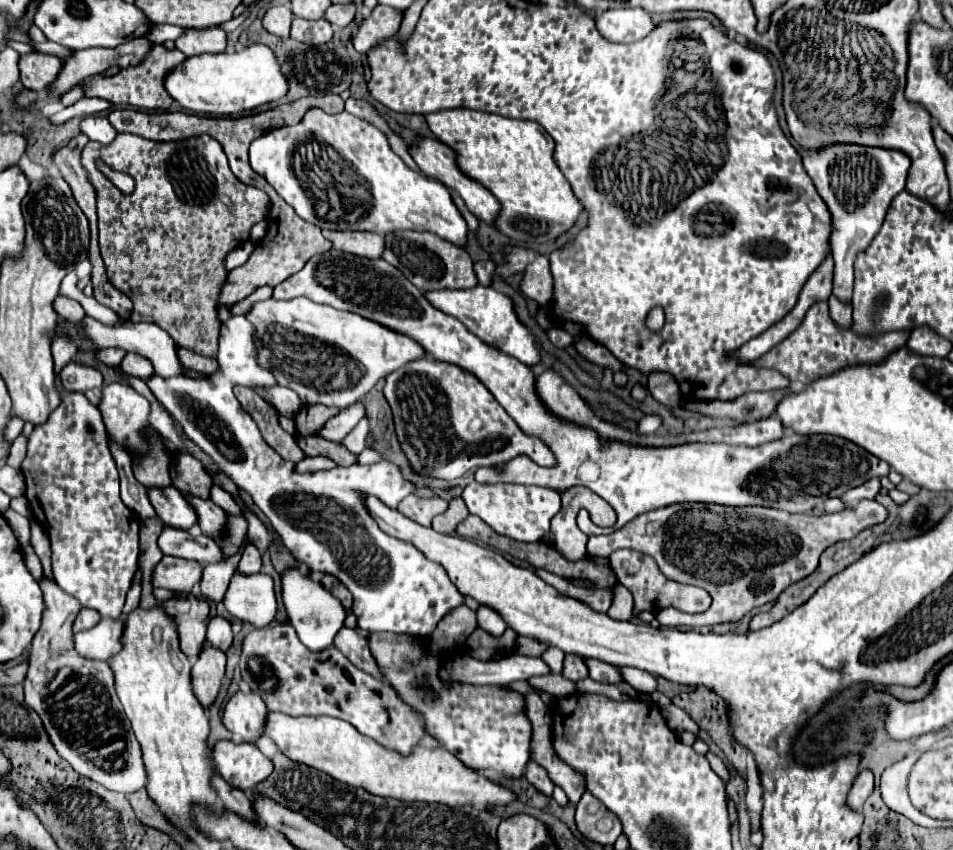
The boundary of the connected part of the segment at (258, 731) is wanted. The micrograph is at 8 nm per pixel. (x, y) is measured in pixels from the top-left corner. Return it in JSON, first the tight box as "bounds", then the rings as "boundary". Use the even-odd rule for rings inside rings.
{"bounds":[224,692,266,744],"boundary":[[[236,692],[226,708],[224,708],[224,726],[244,742],[256,744],[264,734],[266,724],[266,706],[262,704],[260,696],[254,696],[254,692]]]}

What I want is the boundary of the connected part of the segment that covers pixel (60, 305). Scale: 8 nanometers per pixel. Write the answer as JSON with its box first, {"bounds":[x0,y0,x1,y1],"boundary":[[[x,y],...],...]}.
{"bounds":[54,296,86,328],"boundary":[[[58,296],[58,300],[54,300],[54,310],[56,310],[62,318],[66,318],[68,322],[76,324],[78,328],[82,328],[80,324],[82,324],[82,320],[86,318],[86,314],[84,314],[82,306],[80,306],[76,300],[70,300],[70,298],[66,298],[66,296]]]}

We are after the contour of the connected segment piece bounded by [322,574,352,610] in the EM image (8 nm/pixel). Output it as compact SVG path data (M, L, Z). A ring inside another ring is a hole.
M324 574L322 584L324 584L324 588L330 590L330 594L334 594L338 600L342 600L342 604L346 604L348 610L352 608L352 594L350 594L350 590L338 578L334 578L330 574Z

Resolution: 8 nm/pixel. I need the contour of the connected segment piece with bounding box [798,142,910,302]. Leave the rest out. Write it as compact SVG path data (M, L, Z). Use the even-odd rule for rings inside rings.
M826 144L820 148L798 148L802 164L814 180L818 194L826 200L830 214L834 214L834 290L840 302L852 300L854 286L854 256L864 250L880 230L886 210L896 194L906 186L910 158L900 150L860 146L860 144Z

